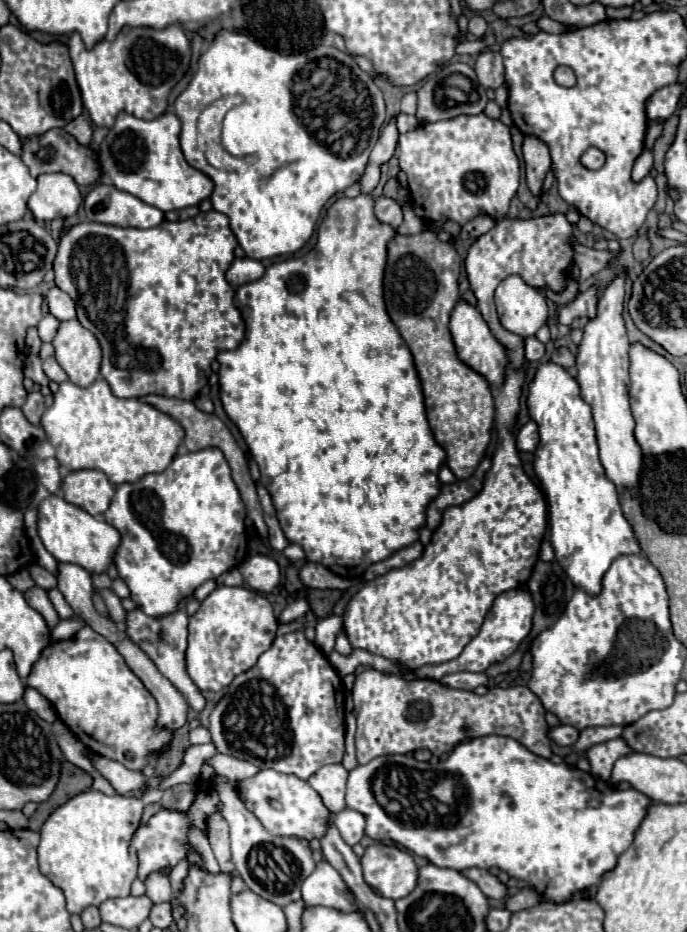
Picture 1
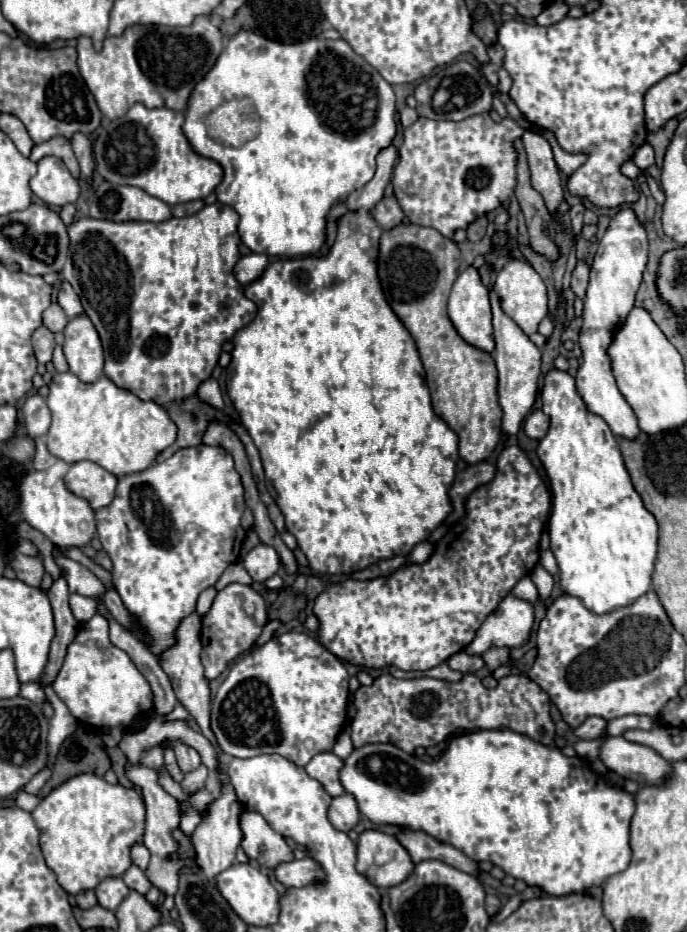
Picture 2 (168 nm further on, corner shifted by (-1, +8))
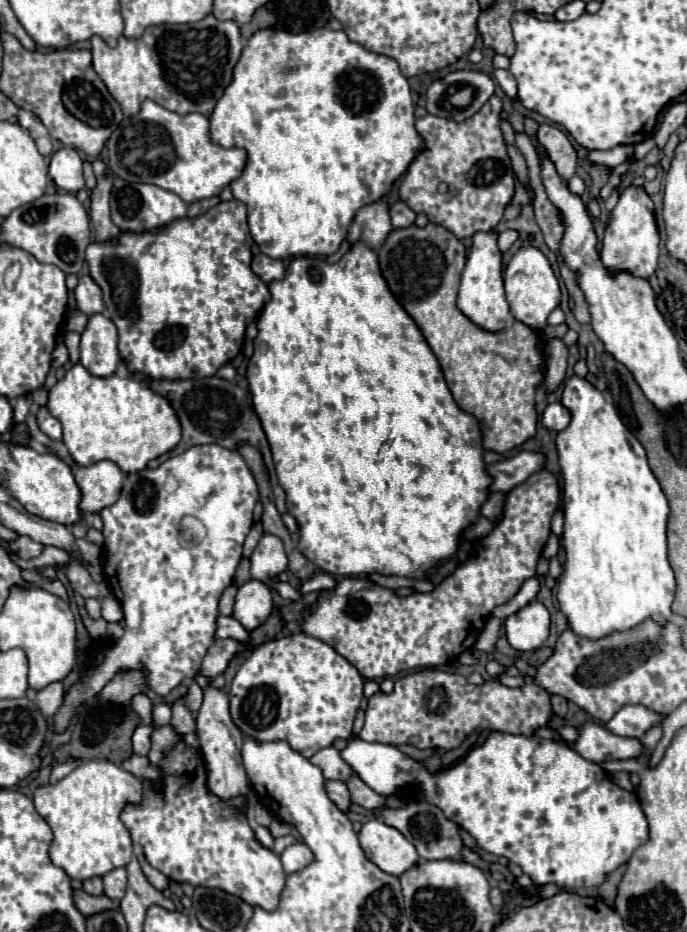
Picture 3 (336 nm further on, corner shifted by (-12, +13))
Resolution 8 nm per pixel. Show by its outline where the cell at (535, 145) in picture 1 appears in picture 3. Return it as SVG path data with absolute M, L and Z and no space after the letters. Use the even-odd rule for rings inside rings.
M548 123L540 125L536 137L538 137L540 145L546 149L546 155L554 163L560 179L570 181L570 177L574 175L576 165L578 165L578 155L576 155L576 149L572 147L570 137L560 127L548 125Z

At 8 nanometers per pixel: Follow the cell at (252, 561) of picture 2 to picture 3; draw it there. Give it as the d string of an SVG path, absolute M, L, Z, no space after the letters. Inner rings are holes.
M264 535L254 549L252 557L252 579L258 581L268 581L270 577L286 571L288 567L288 557L284 553L282 541L276 535Z

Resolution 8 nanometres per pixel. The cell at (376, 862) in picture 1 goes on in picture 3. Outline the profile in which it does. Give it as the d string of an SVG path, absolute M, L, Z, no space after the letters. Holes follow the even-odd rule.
M368 821L358 837L366 857L384 873L400 877L418 863L418 853L414 845L406 841L406 837L398 829L386 825L384 821Z

